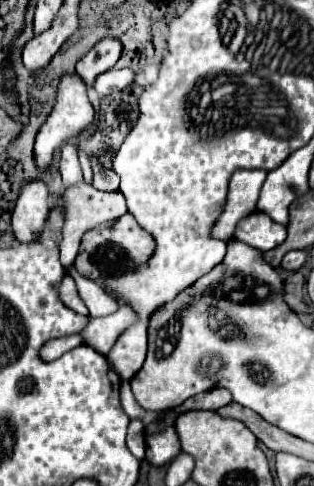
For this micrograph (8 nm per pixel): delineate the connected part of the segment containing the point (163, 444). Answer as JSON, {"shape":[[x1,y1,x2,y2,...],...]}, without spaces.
{"shape":[[167,426,165,430,159,432,147,432,145,434,145,444,147,444,147,452,145,458,149,460,149,464,153,466,163,466,167,462,171,462,179,452,179,438,173,426]]}

